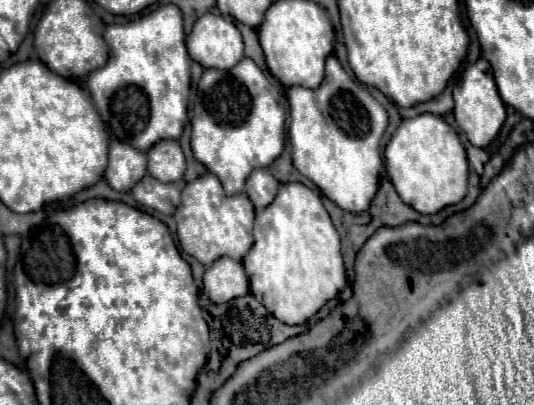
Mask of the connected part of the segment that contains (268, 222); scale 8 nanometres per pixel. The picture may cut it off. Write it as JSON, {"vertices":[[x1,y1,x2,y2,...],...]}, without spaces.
{"vertices":[[284,183,274,203,256,213,254,247,242,265,250,279,250,293,286,325,306,323,320,307,346,287,340,237,326,213,320,191,302,183]]}

